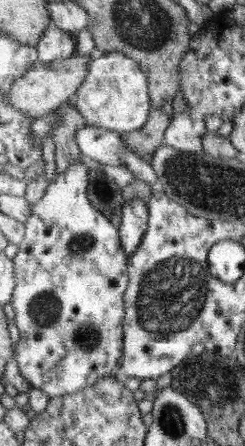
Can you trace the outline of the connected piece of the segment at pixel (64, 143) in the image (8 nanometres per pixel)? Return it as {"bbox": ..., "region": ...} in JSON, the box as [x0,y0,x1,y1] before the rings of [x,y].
{"bbox":[52,101,87,176],"region":[[[73,101],[64,103],[56,109],[56,118],[53,123],[52,138],[55,144],[55,165],[57,176],[66,173],[68,169],[80,163],[80,157],[84,157],[76,135],[80,129],[87,125],[86,119],[78,111]]]}

